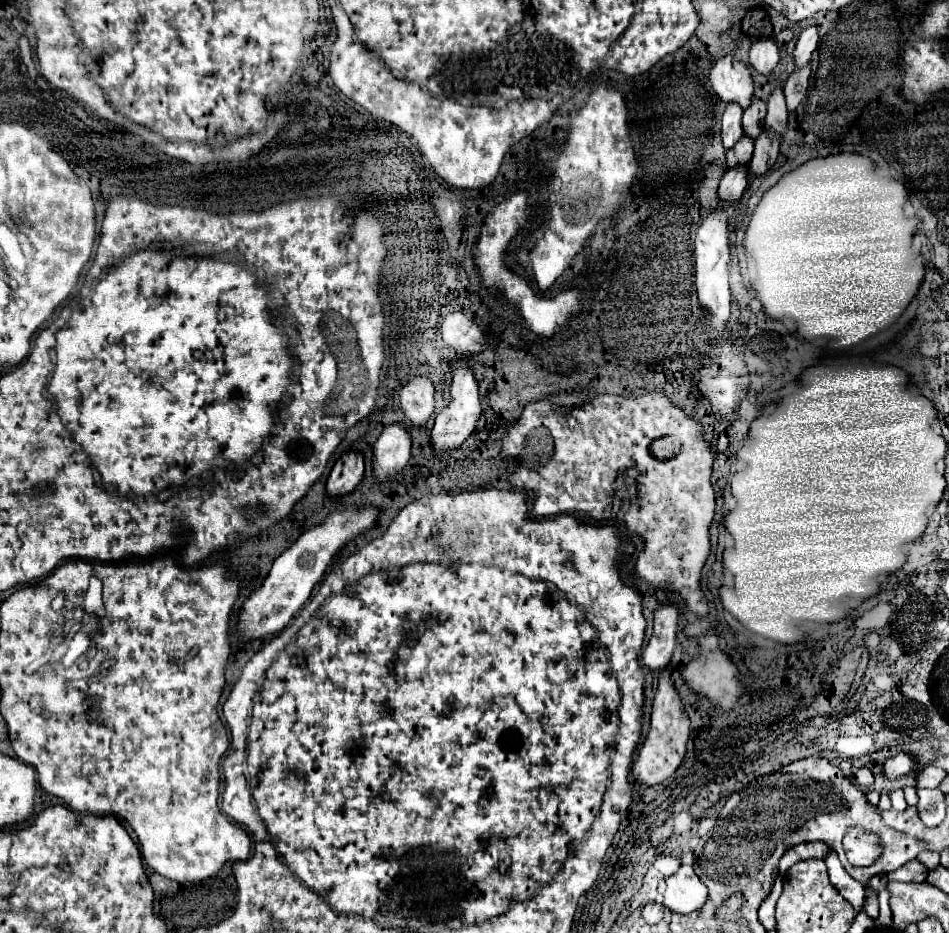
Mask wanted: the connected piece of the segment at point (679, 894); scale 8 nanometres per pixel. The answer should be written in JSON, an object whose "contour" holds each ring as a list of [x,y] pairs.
{"contour":[[[681,865],[675,875],[667,877],[667,889],[663,897],[663,905],[669,911],[687,915],[705,905],[707,889],[691,865]]]}

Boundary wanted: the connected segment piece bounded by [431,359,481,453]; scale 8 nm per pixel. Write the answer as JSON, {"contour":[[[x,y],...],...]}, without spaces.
{"contour":[[[455,359],[451,363],[451,399],[449,403],[441,409],[441,413],[435,417],[435,425],[431,431],[431,443],[437,453],[449,451],[459,447],[475,429],[475,423],[481,415],[481,403],[479,403],[479,387],[477,379],[473,375],[473,369],[467,365],[465,359]]]}

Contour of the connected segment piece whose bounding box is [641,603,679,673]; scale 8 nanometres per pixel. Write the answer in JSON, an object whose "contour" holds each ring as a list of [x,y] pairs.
{"contour":[[[659,605],[655,611],[655,631],[647,647],[643,649],[641,661],[653,673],[659,673],[671,663],[671,653],[675,649],[675,631],[677,631],[677,607],[673,605]]]}

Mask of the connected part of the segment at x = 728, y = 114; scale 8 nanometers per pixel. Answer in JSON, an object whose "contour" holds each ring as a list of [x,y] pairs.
{"contour":[[[729,103],[725,113],[723,113],[723,127],[721,127],[721,137],[723,137],[723,145],[725,149],[731,149],[743,135],[743,125],[741,125],[741,115],[743,109],[737,103]]]}

